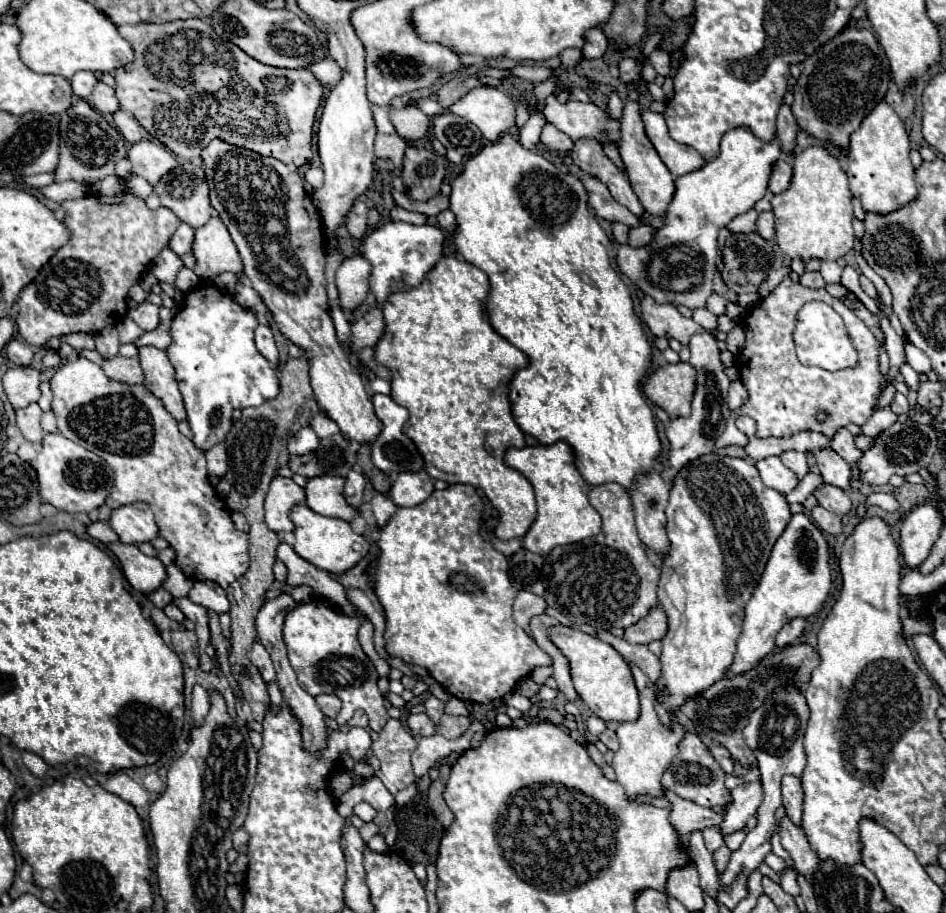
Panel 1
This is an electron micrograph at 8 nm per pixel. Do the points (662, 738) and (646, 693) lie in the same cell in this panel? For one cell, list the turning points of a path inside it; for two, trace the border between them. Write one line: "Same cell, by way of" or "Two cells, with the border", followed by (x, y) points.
Same cell, by way of (659, 738)

